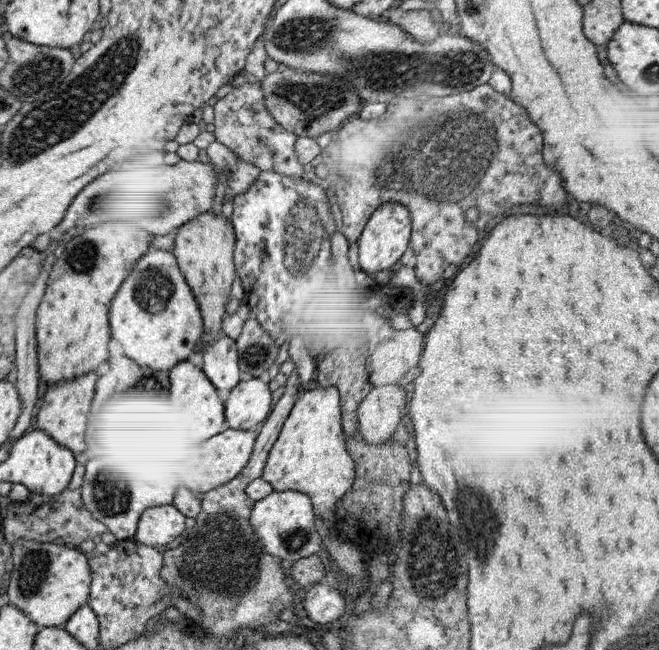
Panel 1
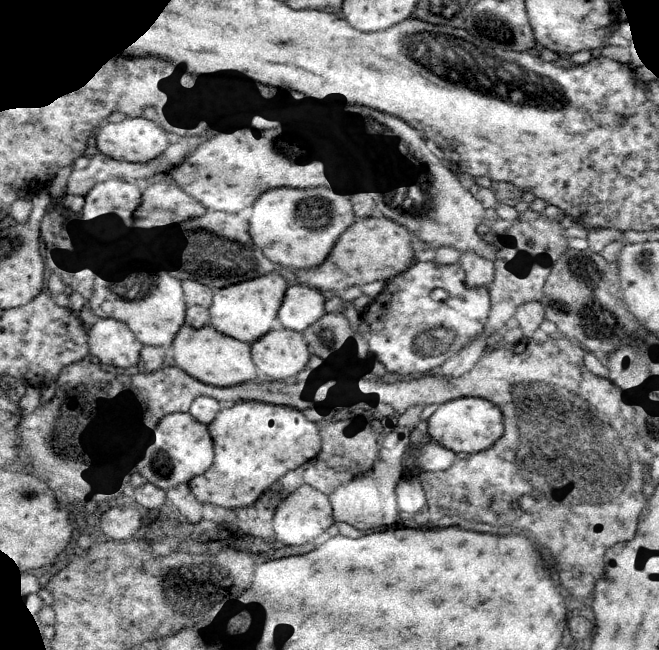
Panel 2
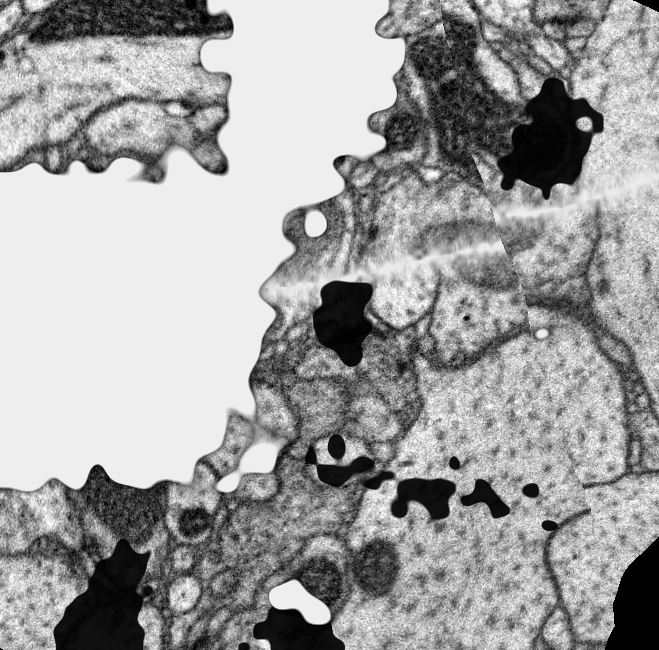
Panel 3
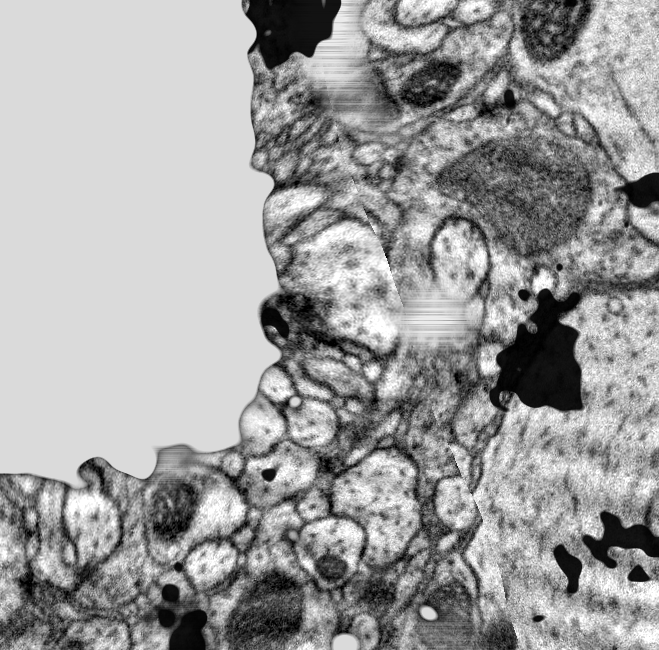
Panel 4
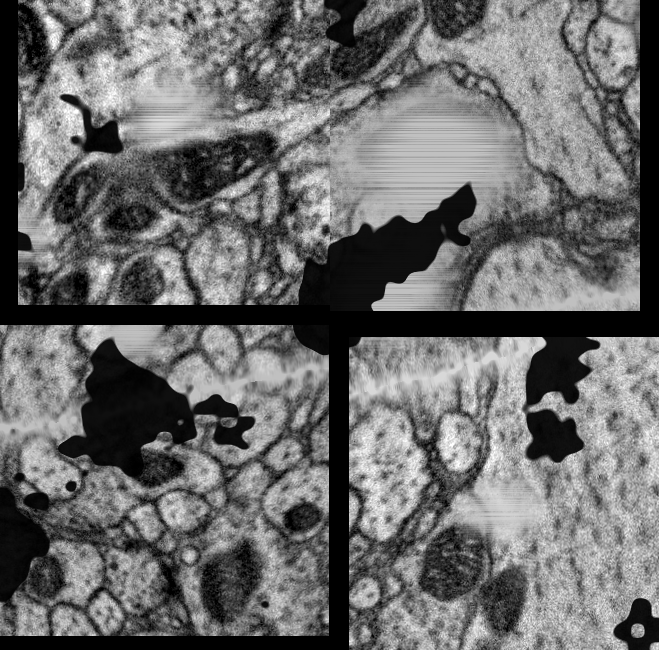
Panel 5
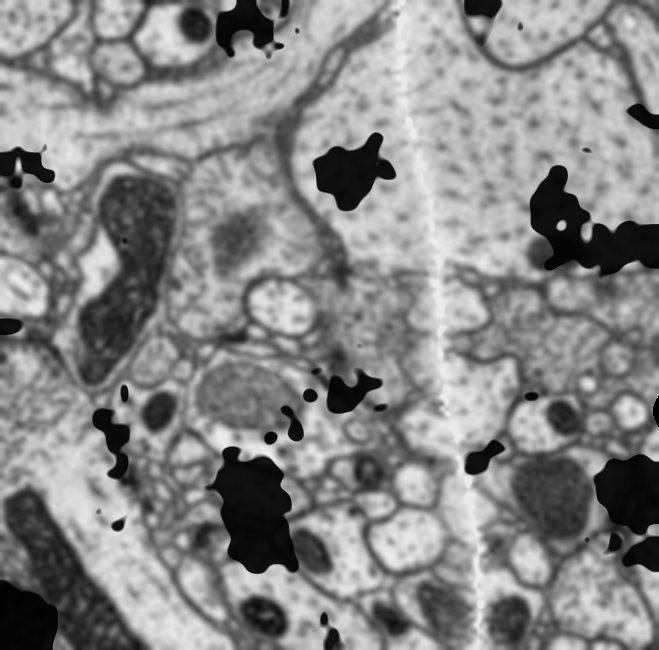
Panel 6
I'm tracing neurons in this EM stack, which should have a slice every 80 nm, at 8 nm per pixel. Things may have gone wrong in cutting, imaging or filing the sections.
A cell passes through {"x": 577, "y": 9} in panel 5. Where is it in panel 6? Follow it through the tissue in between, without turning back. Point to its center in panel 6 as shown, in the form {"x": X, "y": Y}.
{"x": 118, "y": 65}

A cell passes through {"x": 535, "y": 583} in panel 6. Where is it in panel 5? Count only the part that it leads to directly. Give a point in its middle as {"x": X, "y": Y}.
{"x": 182, "y": 512}

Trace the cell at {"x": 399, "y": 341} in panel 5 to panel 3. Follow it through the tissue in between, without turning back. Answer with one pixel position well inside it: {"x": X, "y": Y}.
{"x": 320, "y": 404}

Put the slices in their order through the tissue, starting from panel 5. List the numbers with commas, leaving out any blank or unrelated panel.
5, 4, 2, 1, 3, 6

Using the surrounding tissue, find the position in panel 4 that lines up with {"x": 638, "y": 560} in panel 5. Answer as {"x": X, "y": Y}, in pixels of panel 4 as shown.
{"x": 610, "y": 614}

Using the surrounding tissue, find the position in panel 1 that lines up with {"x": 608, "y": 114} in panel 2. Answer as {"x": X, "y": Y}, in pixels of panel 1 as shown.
{"x": 155, "y": 11}

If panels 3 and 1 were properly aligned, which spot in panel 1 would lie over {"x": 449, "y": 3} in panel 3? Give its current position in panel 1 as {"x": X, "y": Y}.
{"x": 303, "y": 8}

